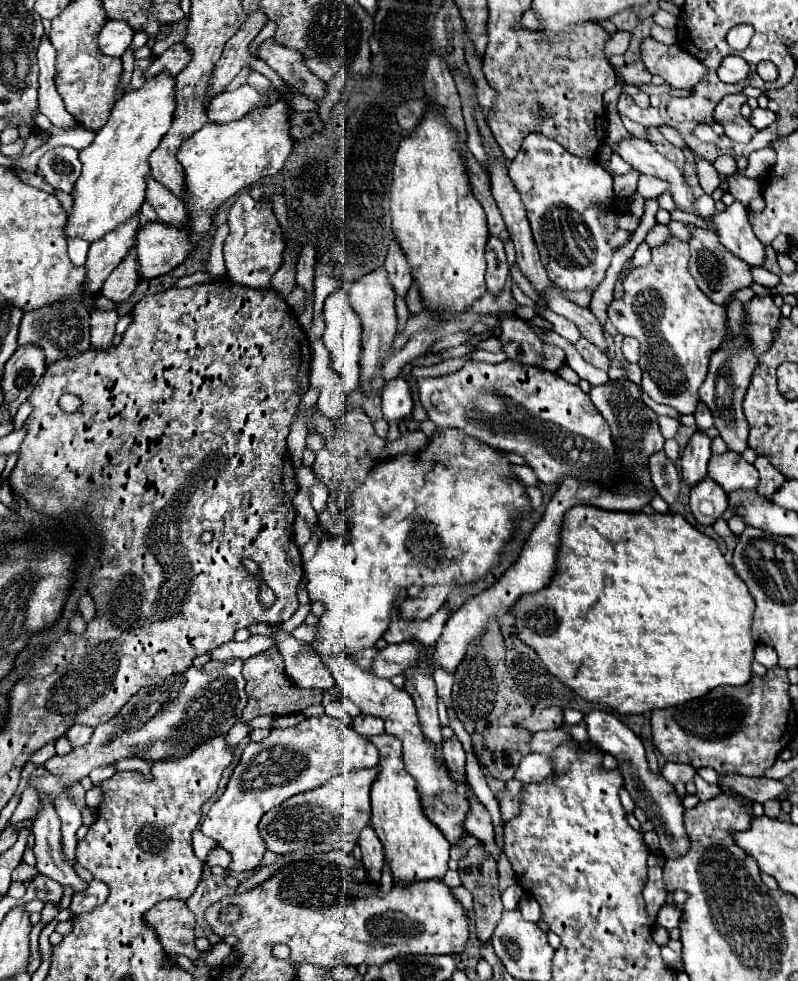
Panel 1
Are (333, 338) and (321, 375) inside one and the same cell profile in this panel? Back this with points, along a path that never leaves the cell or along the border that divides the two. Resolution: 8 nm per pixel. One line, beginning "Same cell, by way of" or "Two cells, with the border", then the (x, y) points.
Two cells, with the border (321, 340), (324, 342), (328, 353), (330, 353), (331, 368), (335, 371), (335, 374), (340, 376), (346, 397)

